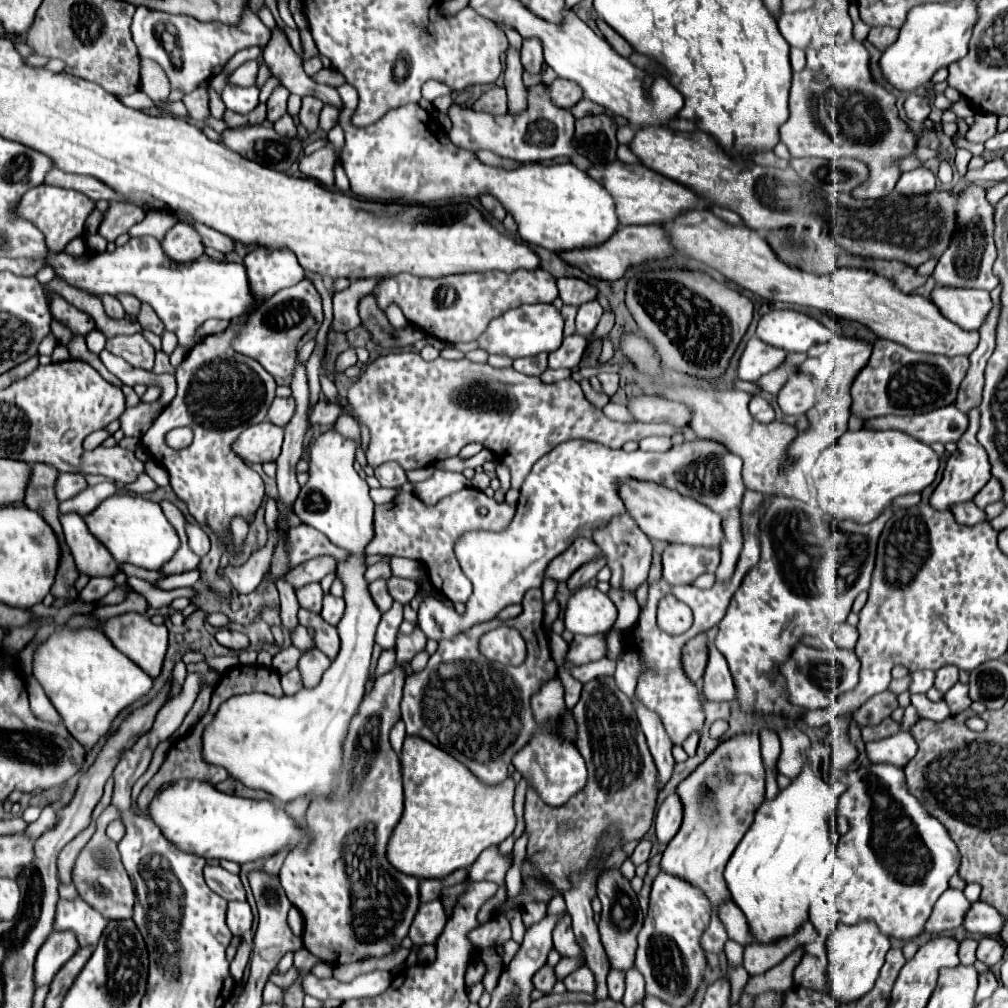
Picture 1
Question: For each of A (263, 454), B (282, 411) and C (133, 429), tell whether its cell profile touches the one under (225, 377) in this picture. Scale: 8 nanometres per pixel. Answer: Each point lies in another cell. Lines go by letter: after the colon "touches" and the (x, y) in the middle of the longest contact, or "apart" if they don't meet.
A: touches (236, 441)
B: touches (269, 408)
C: touches (151, 422)

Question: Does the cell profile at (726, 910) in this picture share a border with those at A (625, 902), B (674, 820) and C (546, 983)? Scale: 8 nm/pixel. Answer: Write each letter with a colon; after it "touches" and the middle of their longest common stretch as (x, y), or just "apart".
A: apart
B: apart
C: apart

